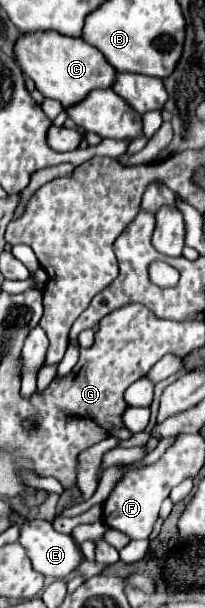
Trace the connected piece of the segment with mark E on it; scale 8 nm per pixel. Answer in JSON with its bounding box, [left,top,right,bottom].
[18,520,80,578]

